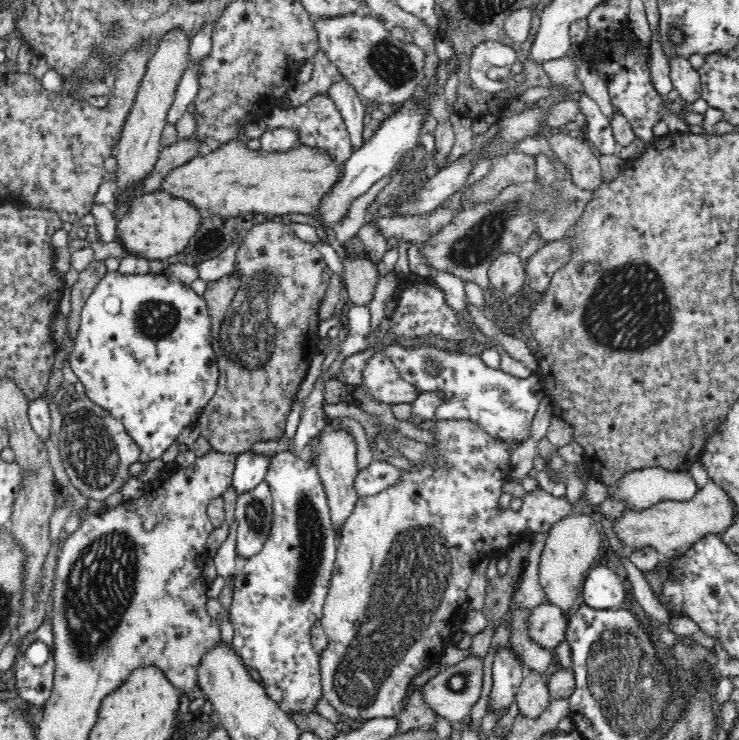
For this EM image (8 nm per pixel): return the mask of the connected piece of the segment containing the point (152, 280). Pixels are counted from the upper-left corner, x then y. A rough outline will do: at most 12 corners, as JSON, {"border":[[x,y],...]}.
{"border":[[107,272],[68,361],[149,463],[219,365],[178,277]]}

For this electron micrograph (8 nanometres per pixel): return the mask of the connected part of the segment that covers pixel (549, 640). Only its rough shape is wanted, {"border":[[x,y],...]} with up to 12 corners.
{"border":[[544,602],[528,613],[527,638],[553,650],[565,640],[567,616]]}

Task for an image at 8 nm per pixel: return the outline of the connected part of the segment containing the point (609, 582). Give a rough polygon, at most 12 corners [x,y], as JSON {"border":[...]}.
{"border":[[605,563],[583,584],[586,606],[617,610],[626,596],[622,580]]}

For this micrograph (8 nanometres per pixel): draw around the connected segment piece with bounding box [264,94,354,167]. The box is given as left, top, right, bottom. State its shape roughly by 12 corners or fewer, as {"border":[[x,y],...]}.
{"border":[[328,94],[273,108],[270,130],[293,130],[299,146],[326,149],[340,167],[354,151]]}

